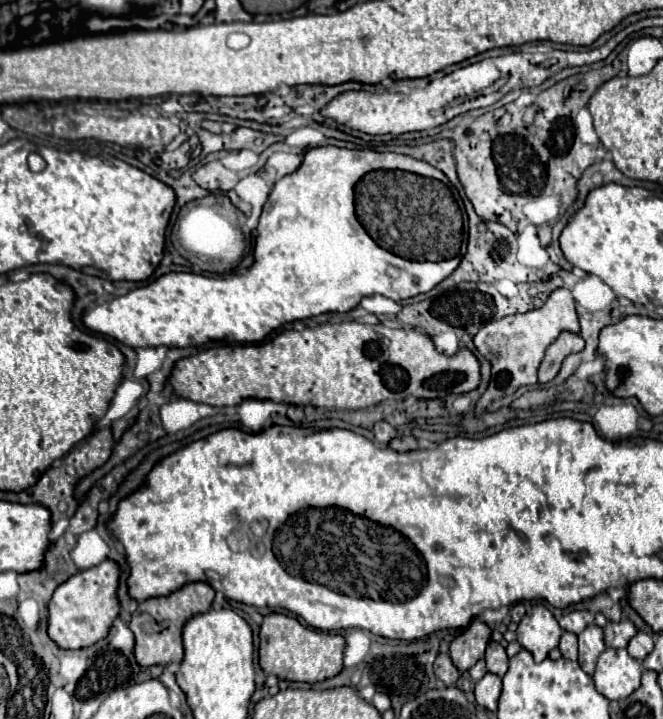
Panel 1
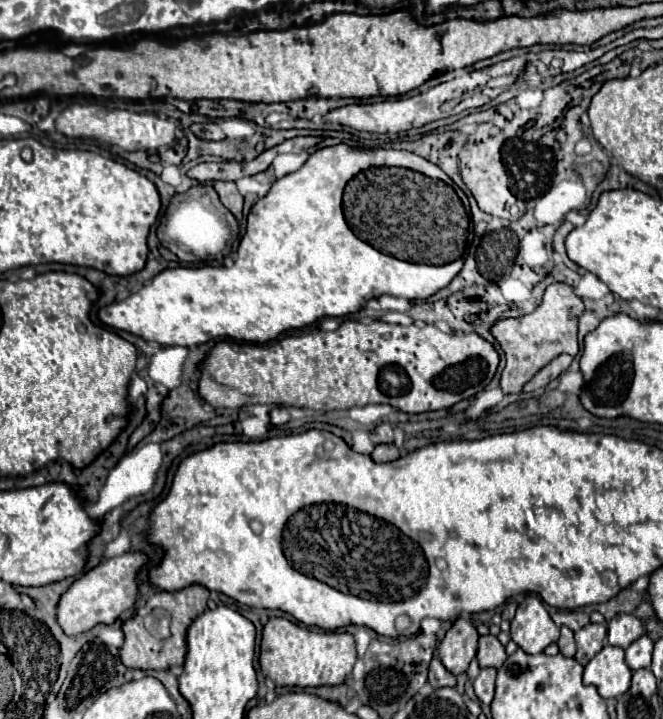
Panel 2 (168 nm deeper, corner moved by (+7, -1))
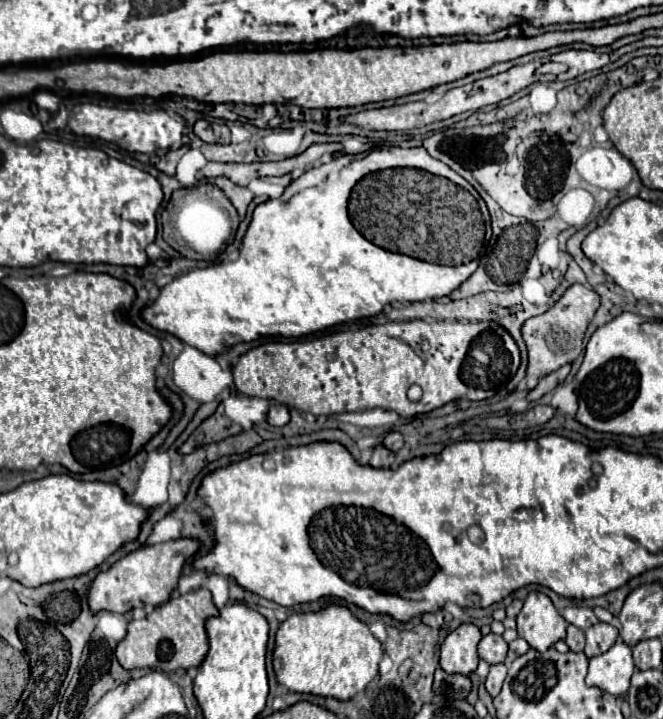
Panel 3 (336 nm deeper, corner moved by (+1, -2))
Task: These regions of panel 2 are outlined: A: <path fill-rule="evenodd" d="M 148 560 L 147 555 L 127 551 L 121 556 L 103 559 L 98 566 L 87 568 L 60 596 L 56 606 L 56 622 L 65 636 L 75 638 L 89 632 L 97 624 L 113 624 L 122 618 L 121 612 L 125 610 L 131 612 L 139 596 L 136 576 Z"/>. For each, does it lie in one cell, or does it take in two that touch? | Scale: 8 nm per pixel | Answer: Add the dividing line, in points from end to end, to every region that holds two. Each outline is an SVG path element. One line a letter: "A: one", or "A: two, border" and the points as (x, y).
A: one

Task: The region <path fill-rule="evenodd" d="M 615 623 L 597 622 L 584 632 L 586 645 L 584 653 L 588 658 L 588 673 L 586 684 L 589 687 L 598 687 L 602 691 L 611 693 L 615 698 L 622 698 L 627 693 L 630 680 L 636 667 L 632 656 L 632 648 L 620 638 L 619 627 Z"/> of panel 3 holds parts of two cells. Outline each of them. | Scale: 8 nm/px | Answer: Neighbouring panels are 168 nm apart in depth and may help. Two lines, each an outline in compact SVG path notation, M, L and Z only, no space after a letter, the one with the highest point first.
M597 622L596 625L587 628L584 632L586 638L584 653L587 658L605 653L616 643L620 638L620 630L617 625L616 629L614 626L615 623Z
M618 638L605 653L588 658L586 684L611 693L615 698L622 698L627 693L634 671L632 648Z

